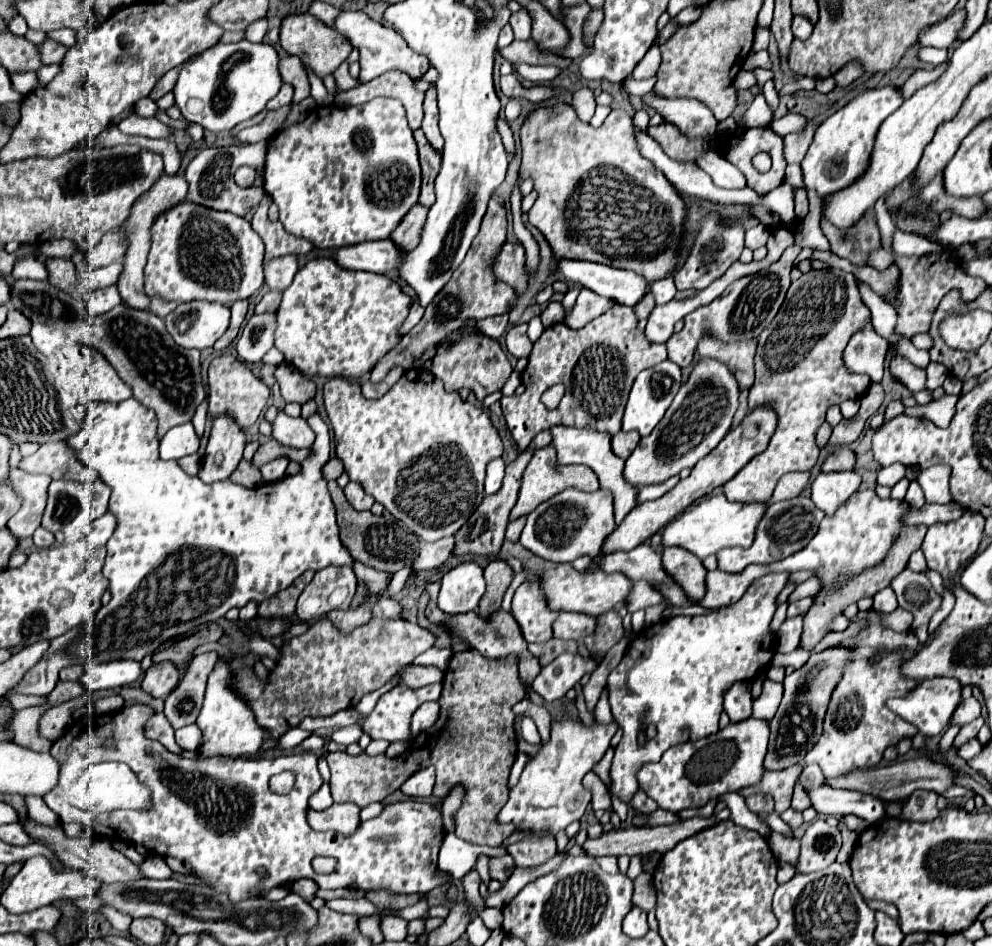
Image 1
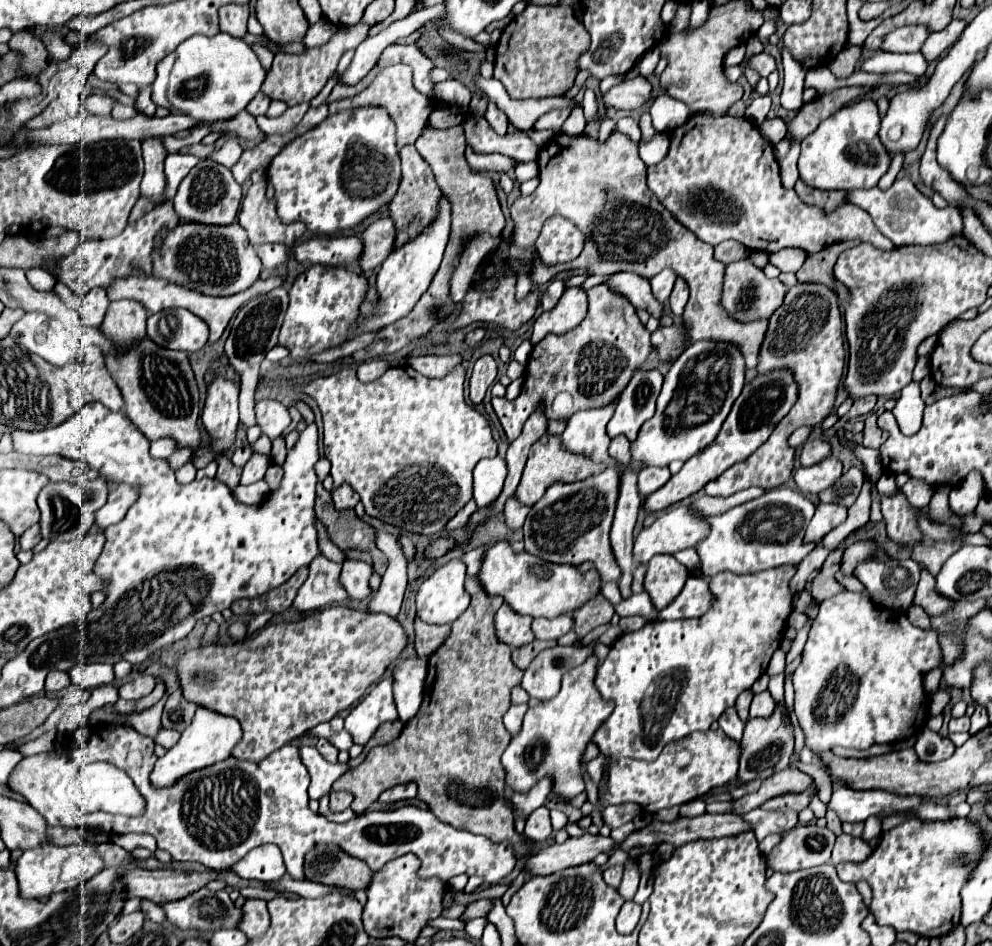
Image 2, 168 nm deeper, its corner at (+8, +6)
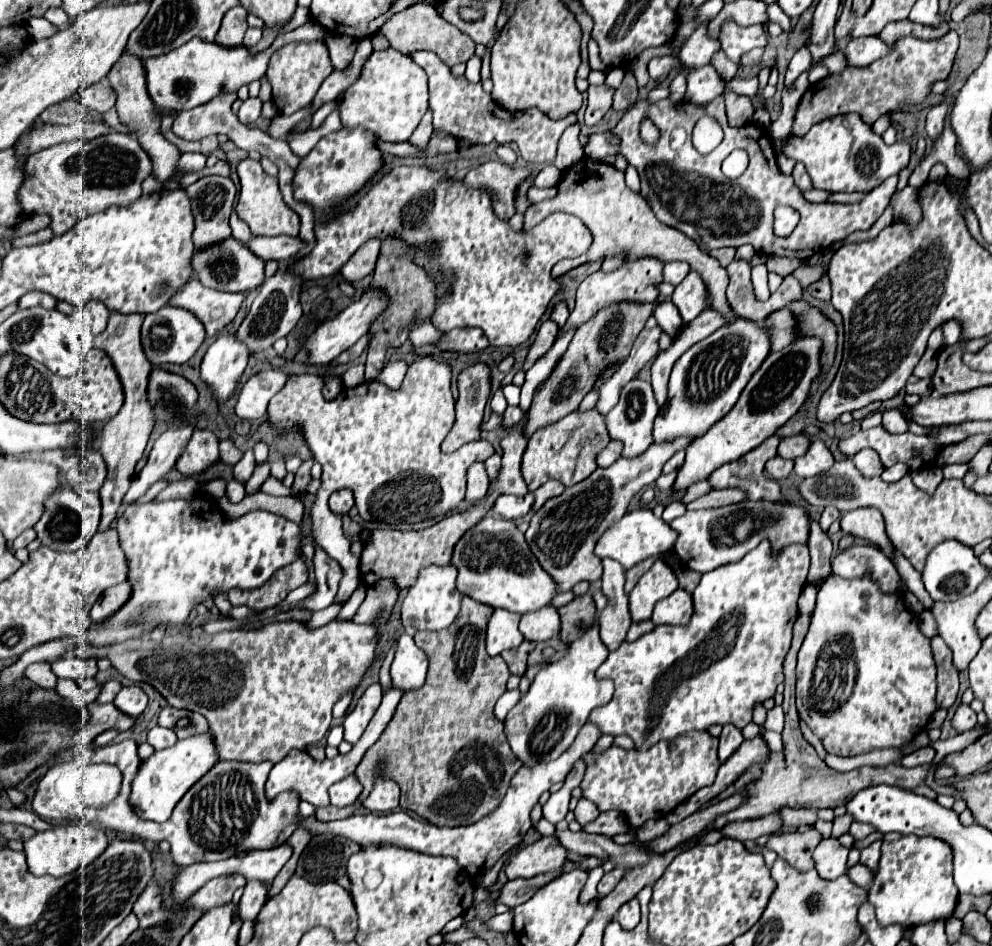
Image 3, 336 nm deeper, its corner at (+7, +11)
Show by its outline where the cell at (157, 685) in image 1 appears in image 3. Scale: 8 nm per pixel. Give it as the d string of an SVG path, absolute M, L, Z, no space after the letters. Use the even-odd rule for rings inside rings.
M130 685L130 687L120 689L120 693L114 699L114 705L124 715L138 719L142 715L142 711L146 709L146 705L148 705L148 697L138 685Z

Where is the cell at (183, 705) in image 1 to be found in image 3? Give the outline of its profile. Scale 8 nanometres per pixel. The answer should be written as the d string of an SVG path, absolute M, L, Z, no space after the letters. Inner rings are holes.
M166 705L162 709L162 713L158 717L158 725L172 729L178 735L178 739L208 733L208 723L204 721L204 717L200 713L192 713L192 711L184 711L184 709L172 709L170 705Z

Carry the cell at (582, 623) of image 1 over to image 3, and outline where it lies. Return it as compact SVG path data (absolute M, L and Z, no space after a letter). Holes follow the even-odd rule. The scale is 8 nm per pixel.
M542 607L538 611L524 613L520 619L520 633L526 641L550 641L560 633L560 617L554 607Z

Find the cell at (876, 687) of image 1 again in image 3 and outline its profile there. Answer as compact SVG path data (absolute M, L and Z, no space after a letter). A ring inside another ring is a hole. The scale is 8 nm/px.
M866 571L862 577L856 577L856 579L842 579L836 575L828 577L828 581L818 591L818 601L816 601L816 609L812 615L812 623L810 623L808 635L800 647L800 653L798 653L796 707L798 707L800 717L812 729L812 733L822 741L826 753L834 753L834 755L842 755L842 757L858 755L858 753L864 753L870 749L890 749L890 747L900 749L902 745L912 741L926 727L928 719L938 709L938 703L936 703L936 665L934 665L934 657L932 657L932 649L930 649L930 639L926 635L922 635L922 631L918 629L918 615L914 615L906 607L902 593L884 593L880 589L880 585L872 579L870 571Z

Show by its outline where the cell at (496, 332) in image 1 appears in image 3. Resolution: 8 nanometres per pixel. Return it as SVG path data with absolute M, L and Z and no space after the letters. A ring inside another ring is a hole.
M454 329L450 333L444 333L440 341L436 343L440 351L452 351L452 353L476 353L488 347L488 339L480 329Z

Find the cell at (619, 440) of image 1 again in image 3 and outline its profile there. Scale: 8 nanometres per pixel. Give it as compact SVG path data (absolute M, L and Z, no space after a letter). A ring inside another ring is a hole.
M610 441L598 455L596 455L596 465L598 467L610 467L622 453L620 441Z

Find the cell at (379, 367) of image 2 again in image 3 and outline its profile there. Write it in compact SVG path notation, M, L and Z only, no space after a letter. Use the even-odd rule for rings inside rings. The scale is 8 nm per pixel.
M352 365L344 371L342 381L346 387L356 387L360 383L364 383L364 365Z

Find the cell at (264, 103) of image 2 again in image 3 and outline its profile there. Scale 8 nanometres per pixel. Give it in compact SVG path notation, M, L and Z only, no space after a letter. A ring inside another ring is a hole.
M246 99L242 103L242 107L238 109L238 121L244 125L252 125L254 121L258 121L260 117L260 109L262 109L262 101L256 99Z

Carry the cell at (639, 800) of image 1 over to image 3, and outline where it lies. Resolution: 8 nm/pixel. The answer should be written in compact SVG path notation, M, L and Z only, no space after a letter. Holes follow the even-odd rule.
M600 813L600 817L596 821L584 825L582 831L614 837L618 833L626 833L628 831L628 823L624 821L622 813Z

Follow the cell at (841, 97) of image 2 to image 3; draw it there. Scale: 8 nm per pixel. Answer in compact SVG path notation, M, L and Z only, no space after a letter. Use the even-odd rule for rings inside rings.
M948 31L942 39L936 41L904 37L894 45L894 49L888 55L876 59L874 63L866 67L844 69L838 75L828 75L824 81L810 85L808 91L802 95L790 135L804 137L812 125L838 113L858 113L866 125L874 125L876 119L884 115L892 115L896 111L902 111L904 107L920 105L930 95L932 85L936 81L948 79L956 57L956 49L956 31Z

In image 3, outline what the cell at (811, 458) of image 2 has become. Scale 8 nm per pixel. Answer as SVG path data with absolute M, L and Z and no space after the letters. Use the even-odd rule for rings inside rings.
M792 435L792 437L784 437L778 445L778 455L784 459L796 459L800 455L804 455L804 449L808 447L808 437L806 435Z

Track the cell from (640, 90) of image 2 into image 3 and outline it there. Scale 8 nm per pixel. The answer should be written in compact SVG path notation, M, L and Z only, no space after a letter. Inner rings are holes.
M590 85L588 87L588 109L586 109L586 125L594 125L602 119L602 115L612 107L614 89L606 85Z

